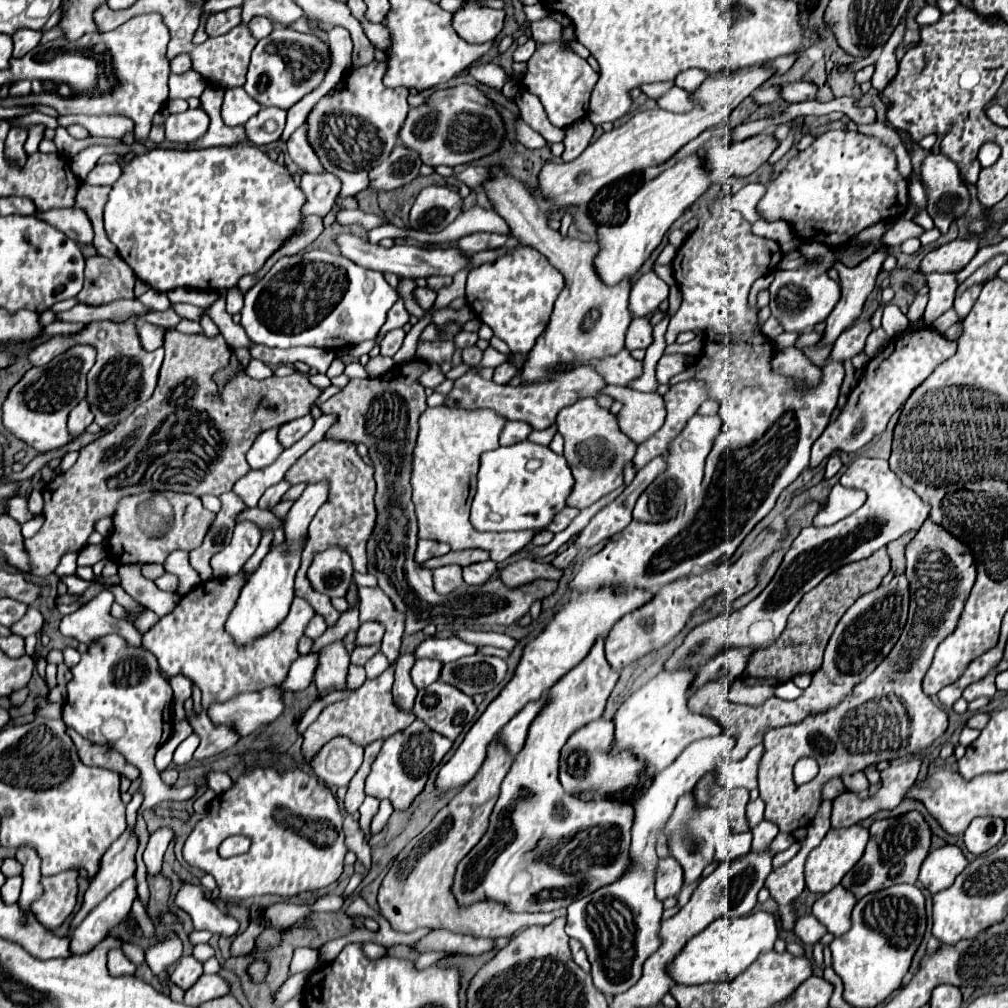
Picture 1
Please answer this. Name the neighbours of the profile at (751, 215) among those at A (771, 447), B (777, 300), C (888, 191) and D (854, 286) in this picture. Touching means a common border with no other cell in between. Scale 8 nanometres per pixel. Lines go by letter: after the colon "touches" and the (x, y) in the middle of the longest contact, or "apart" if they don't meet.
A: touches (738, 211)
B: apart
C: touches (760, 199)
D: apart

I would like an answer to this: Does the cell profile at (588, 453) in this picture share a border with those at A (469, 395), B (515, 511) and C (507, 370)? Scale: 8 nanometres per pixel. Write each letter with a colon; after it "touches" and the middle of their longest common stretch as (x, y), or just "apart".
A: touches (572, 404)
B: touches (572, 476)
C: apart

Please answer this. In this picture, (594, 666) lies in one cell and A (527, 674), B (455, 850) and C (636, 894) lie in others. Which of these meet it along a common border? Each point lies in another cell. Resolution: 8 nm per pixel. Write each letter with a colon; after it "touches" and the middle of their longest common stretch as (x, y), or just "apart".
A: touches (573, 666)
B: touches (468, 853)
C: touches (621, 870)

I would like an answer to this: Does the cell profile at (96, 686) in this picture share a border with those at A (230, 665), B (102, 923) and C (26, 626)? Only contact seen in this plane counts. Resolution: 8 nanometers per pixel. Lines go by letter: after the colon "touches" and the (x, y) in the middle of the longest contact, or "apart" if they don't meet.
A: touches (156, 658)
B: touches (136, 885)
C: apart

